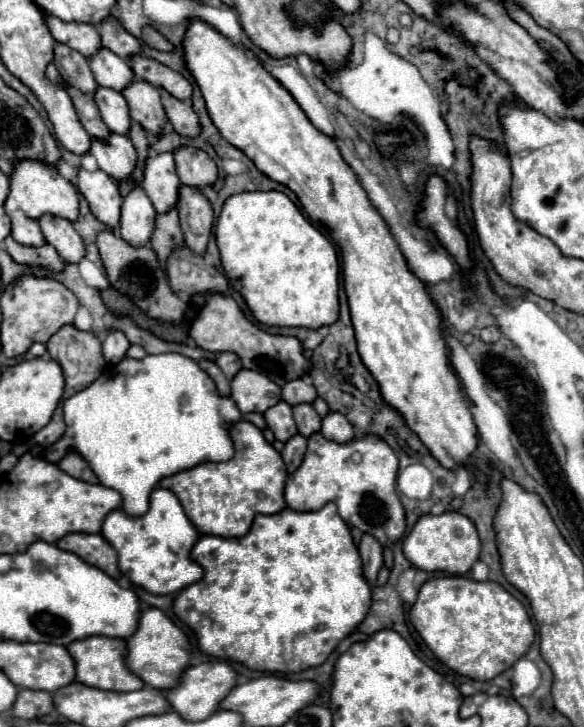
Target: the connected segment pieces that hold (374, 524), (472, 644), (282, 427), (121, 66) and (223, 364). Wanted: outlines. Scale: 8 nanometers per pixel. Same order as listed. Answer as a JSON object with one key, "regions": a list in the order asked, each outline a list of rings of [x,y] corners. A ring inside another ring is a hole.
{"regions":[[[[319,432],[309,436],[303,464],[287,476],[285,502],[293,510],[319,510],[327,502],[335,502],[339,516],[361,532],[371,532],[383,546],[393,544],[405,532],[405,510],[395,492],[399,460],[395,452],[377,440],[377,436],[361,436],[345,444],[325,440]]],[[[443,576],[443,578],[429,578],[417,594],[415,604],[409,610],[409,620],[419,636],[425,640],[429,650],[451,670],[471,680],[493,680],[497,674],[511,668],[525,652],[529,650],[535,630],[525,606],[509,594],[497,582],[477,582],[465,576]]],[[[281,400],[281,404],[275,404],[273,408],[267,408],[263,412],[267,426],[273,430],[275,438],[281,442],[287,442],[291,436],[297,434],[297,426],[293,422],[293,414],[291,414],[291,406],[285,404]]],[[[101,48],[97,56],[91,56],[89,66],[99,86],[107,86],[121,92],[127,84],[133,82],[133,70],[129,62],[121,60],[121,56],[109,52],[107,48]]],[[[221,352],[221,354],[217,354],[217,366],[223,370],[223,374],[231,380],[239,370],[241,370],[241,360],[239,360],[239,356],[237,354],[233,354],[233,352]]]]}

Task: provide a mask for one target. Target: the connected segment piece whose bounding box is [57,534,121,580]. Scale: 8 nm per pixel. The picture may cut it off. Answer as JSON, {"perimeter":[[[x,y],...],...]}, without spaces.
{"perimeter":[[[67,534],[57,542],[61,550],[77,554],[87,564],[101,568],[111,578],[121,578],[117,568],[117,552],[101,534]]]}

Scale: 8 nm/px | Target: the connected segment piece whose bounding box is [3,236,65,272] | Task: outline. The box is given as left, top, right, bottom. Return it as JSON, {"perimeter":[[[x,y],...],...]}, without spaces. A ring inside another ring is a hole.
{"perimeter":[[[7,236],[7,238],[3,240],[3,248],[9,250],[11,258],[13,258],[15,262],[19,262],[19,264],[29,264],[29,266],[47,266],[47,268],[57,270],[57,272],[65,266],[63,260],[59,258],[57,250],[55,250],[49,242],[45,242],[43,246],[35,248],[35,246],[17,244],[11,236]]]}

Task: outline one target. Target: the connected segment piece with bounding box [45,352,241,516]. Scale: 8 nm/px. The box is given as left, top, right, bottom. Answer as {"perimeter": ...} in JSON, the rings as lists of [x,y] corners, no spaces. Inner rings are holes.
{"perimeter":[[[147,354],[143,360],[131,360],[131,358],[125,358],[119,362],[117,368],[111,368],[107,370],[103,376],[99,376],[91,386],[87,386],[85,390],[77,392],[75,396],[71,396],[69,400],[65,400],[63,404],[63,412],[65,412],[65,424],[67,424],[67,430],[65,434],[61,436],[61,440],[57,440],[57,444],[49,446],[47,452],[45,452],[45,458],[49,462],[59,462],[69,450],[75,450],[79,452],[91,466],[91,470],[95,472],[95,476],[99,478],[99,482],[107,488],[113,488],[117,492],[121,492],[123,496],[123,510],[129,514],[129,516],[143,516],[149,508],[149,496],[151,492],[155,490],[155,486],[159,484],[161,478],[167,478],[167,476],[173,476],[177,472],[183,472],[183,470],[189,470],[197,464],[203,464],[203,462],[225,462],[229,460],[233,454],[235,454],[235,448],[233,448],[233,440],[229,436],[229,428],[241,420],[241,412],[237,412],[237,404],[233,404],[231,398],[225,398],[225,396],[217,396],[217,386],[213,384],[213,380],[209,378],[207,372],[203,372],[199,368],[199,364],[187,356],[181,356],[181,354]]]}

